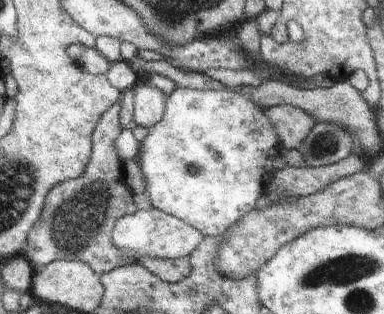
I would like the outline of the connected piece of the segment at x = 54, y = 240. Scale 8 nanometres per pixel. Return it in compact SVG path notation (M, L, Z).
M120 103L112 105L99 118L92 133L92 154L87 164L85 173L76 180L63 182L63 187L55 187L47 193L45 207L39 216L39 221L30 229L27 236L27 247L21 254L32 265L49 265L55 260L79 260L87 263L93 271L100 275L106 274L112 269L126 266L131 261L113 245L113 229L115 220L124 215L137 211L137 205L133 202L133 194L127 191L123 181L122 158L115 153L114 141L122 132L120 126Z

